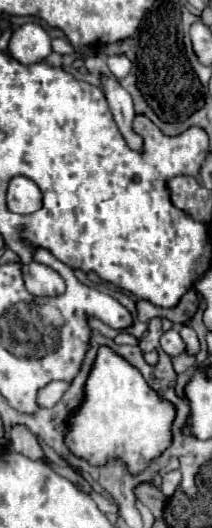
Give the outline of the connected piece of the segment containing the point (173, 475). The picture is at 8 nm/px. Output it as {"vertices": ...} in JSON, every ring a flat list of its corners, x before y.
{"vertices":[[172,470,172,472,168,472,168,474,164,474,162,476,162,494,166,496,166,498,170,498,174,492,176,492,176,488,178,488,178,484,180,484,180,470]]}

